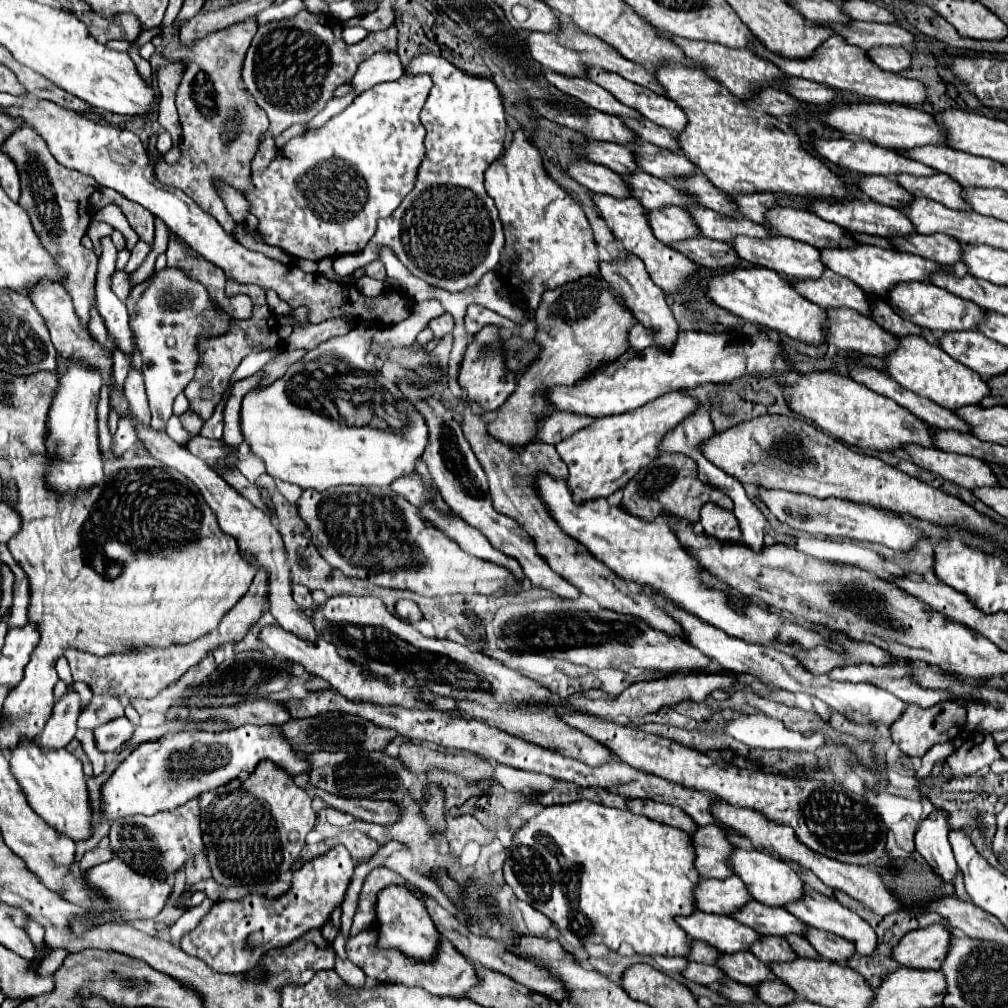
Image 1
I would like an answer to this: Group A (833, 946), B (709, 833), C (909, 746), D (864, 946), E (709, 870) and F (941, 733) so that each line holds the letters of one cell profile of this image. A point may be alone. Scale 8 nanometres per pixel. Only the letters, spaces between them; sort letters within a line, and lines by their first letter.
A
B E
C F
D

